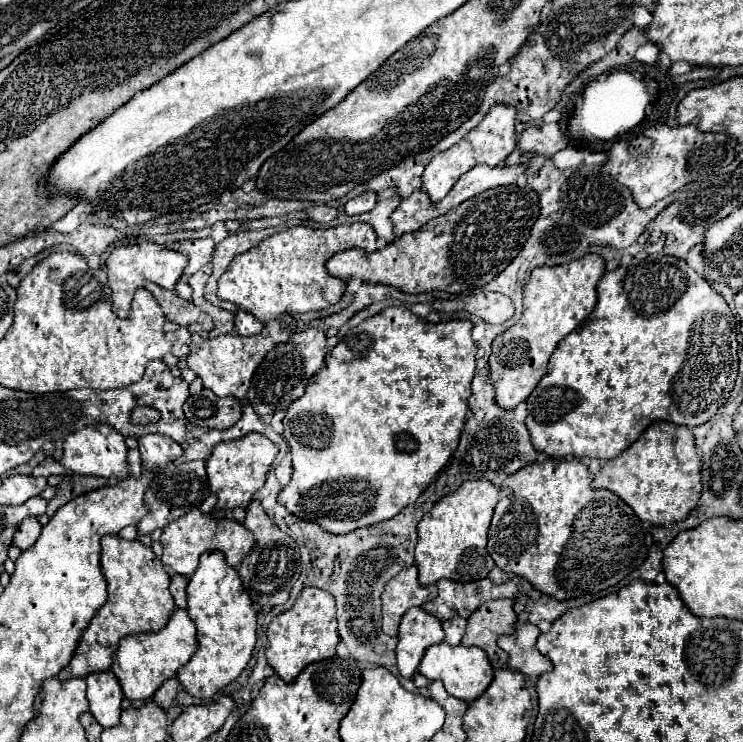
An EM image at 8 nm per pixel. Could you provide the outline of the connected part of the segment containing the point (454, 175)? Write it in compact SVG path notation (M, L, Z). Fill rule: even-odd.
M496 104L490 108L490 112L484 116L484 120L470 130L458 144L454 144L452 148L438 152L426 166L424 174L422 174L422 190L430 196L432 202L442 200L448 190L454 186L454 182L468 172L470 168L474 168L476 164L488 164L488 166L498 166L514 148L516 148L516 110L512 106L502 106Z

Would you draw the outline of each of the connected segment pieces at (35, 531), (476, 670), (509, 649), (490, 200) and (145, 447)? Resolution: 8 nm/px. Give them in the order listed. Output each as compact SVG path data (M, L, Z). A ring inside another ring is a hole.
M36 518L24 520L24 522L18 526L16 534L14 534L14 546L18 546L20 550L28 550L28 548L38 540L40 530L42 530L42 526L40 526L40 522L38 522Z
M446 642L434 644L424 652L424 658L420 662L420 674L424 674L430 682L440 680L444 684L444 688L454 696L460 698L464 702L472 702L478 696L484 694L484 690L490 686L492 678L494 678L494 668L488 662L488 656L484 650L480 648L468 648L468 646L450 646Z
M526 622L516 626L514 634L500 636L498 646L510 656L508 668L518 670L526 676L540 676L542 672L552 670L552 662L540 654L536 648L536 638L540 636L540 628Z
M498 186L468 198L468 202L462 202L460 206L464 212L448 212L446 216L436 218L440 220L440 228L436 226L436 238L432 228L434 222L430 220L420 230L408 232L386 244L384 250L376 250L372 254L364 254L356 248L338 252L326 262L326 270L336 278L360 278L368 284L394 286L406 294L434 290L458 294L486 286L524 246L524 240L538 216L538 194L530 188Z
M148 434L148 436L142 436L138 444L140 444L140 454L142 454L142 464L150 472L162 470L182 456L180 444L176 444L174 440L168 440L168 436Z

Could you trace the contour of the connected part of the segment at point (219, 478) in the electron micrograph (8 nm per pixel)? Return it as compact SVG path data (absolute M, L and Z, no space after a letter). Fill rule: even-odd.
M252 432L242 436L240 440L230 440L230 442L220 442L214 446L208 462L206 462L206 472L208 472L208 484L210 492L218 496L218 508L246 508L248 502L252 500L254 492L260 490L266 482L266 472L270 464L274 462L278 454L278 446L268 440L264 434Z

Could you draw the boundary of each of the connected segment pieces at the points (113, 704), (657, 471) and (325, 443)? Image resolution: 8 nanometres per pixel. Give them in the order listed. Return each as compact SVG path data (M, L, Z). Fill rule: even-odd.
M98 672L88 674L88 702L90 712L94 718L104 726L116 726L120 722L120 702L122 702L122 688L112 672Z
M654 422L628 450L600 468L592 486L618 494L640 520L668 526L686 520L696 508L702 492L701 466L701 458L694 448L694 436L686 426Z
M386 308L384 312L366 318L360 322L356 328L350 328L344 338L332 348L332 352L326 356L326 366L314 376L314 380L306 386L306 392L302 398L298 398L294 404L288 406L286 416L284 416L284 438L290 446L292 454L292 480L288 486L282 488L278 494L278 502L286 506L288 512L298 516L300 520L314 522L322 526L330 534L348 534L356 528L372 526L376 522L388 520L396 516L400 510L406 506L414 504L414 500L424 492L424 488L444 470L448 464L450 456L458 448L460 434L464 430L464 420L468 414L468 398L470 398L470 382L476 372L476 344L470 336L472 332L472 322L470 320L448 320L448 322L438 322L438 324L428 324L420 322L418 316L414 316L408 308Z

